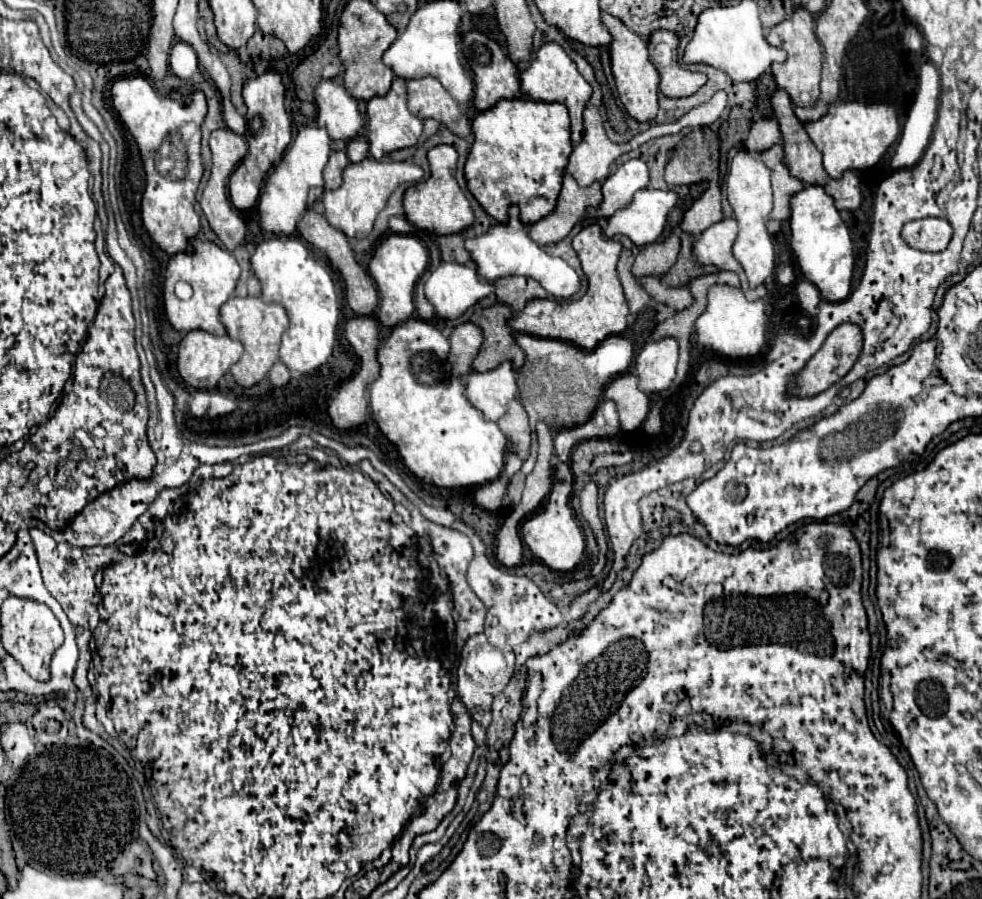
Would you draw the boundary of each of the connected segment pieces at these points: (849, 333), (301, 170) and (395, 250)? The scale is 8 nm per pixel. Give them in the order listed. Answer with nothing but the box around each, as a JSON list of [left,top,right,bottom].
[[796,323,864,395],[258,127,330,235],[370,234,428,327]]

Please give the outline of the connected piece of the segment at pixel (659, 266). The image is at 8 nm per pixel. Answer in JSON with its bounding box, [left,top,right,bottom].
[634,230,680,277]

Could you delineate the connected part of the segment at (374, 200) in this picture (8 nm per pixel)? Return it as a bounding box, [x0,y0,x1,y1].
[324,159,424,239]

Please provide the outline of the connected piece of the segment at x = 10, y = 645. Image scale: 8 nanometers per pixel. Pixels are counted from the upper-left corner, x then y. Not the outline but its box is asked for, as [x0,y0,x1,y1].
[2,597,64,681]

